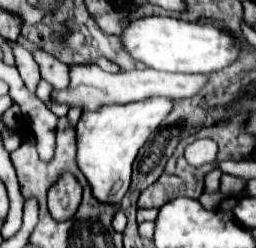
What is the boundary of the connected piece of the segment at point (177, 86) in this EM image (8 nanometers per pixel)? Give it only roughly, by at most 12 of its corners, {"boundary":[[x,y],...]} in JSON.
{"boundary":[[71,64],[55,102],[83,110],[149,96],[191,98],[209,78]]}

